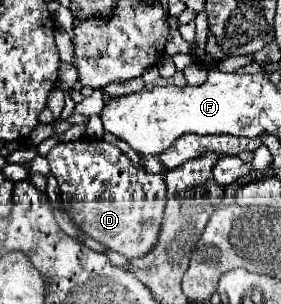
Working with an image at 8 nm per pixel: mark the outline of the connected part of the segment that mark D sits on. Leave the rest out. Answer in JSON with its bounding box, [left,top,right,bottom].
[47,138,167,258]

